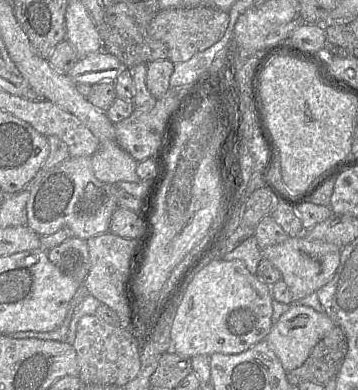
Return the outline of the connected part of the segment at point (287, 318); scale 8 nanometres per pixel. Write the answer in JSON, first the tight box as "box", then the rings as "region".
{"box":[265,303,335,372],"region":[[[293,303],[290,309],[272,325],[265,341],[278,357],[285,371],[289,372],[302,366],[314,346],[335,326],[326,313],[320,313],[311,307]]]}

